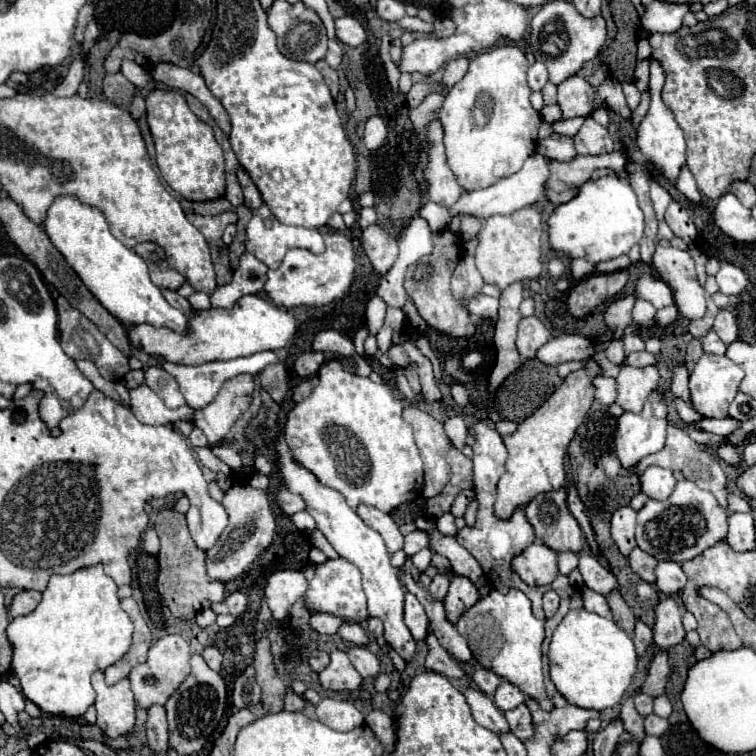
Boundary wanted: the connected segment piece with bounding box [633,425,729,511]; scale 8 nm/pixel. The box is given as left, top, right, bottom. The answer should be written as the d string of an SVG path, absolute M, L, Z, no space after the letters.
M669 425L669 427L667 427L667 443L665 443L665 447L663 447L659 453L655 453L655 455L643 457L643 459L637 463L637 467L635 467L633 471L635 471L637 475L641 475L649 465L659 465L659 467L665 467L665 469L671 469L671 471L679 469L687 479L695 481L701 489L711 491L711 493L715 495L715 499L719 501L719 505L727 511L729 489L727 489L725 471L721 469L721 465L719 465L719 461L713 457L713 453L711 453L709 449L701 447L699 443L695 443L685 431L681 431L681 429L673 427L673 425Z

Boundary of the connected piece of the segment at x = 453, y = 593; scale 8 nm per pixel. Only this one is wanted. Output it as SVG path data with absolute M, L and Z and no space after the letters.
M455 575L451 579L451 585L449 585L449 591L447 591L447 597L443 599L445 603L445 611L447 611L447 619L451 623L457 623L459 617L469 609L473 607L477 601L479 601L479 589L463 575Z

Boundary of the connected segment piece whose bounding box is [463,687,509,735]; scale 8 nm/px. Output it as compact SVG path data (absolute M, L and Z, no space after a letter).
M469 687L463 691L465 697L467 697L467 703L473 711L473 717L479 725L483 725L485 729L497 733L497 735L503 735L503 733L509 733L509 725L507 725L507 719L503 715L501 709L497 709L497 705L481 691Z

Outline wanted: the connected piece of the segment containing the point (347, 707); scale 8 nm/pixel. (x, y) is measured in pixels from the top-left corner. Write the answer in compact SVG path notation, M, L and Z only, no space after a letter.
M321 699L315 707L317 719L335 731L351 731L353 727L363 725L363 713L349 701L339 699Z

